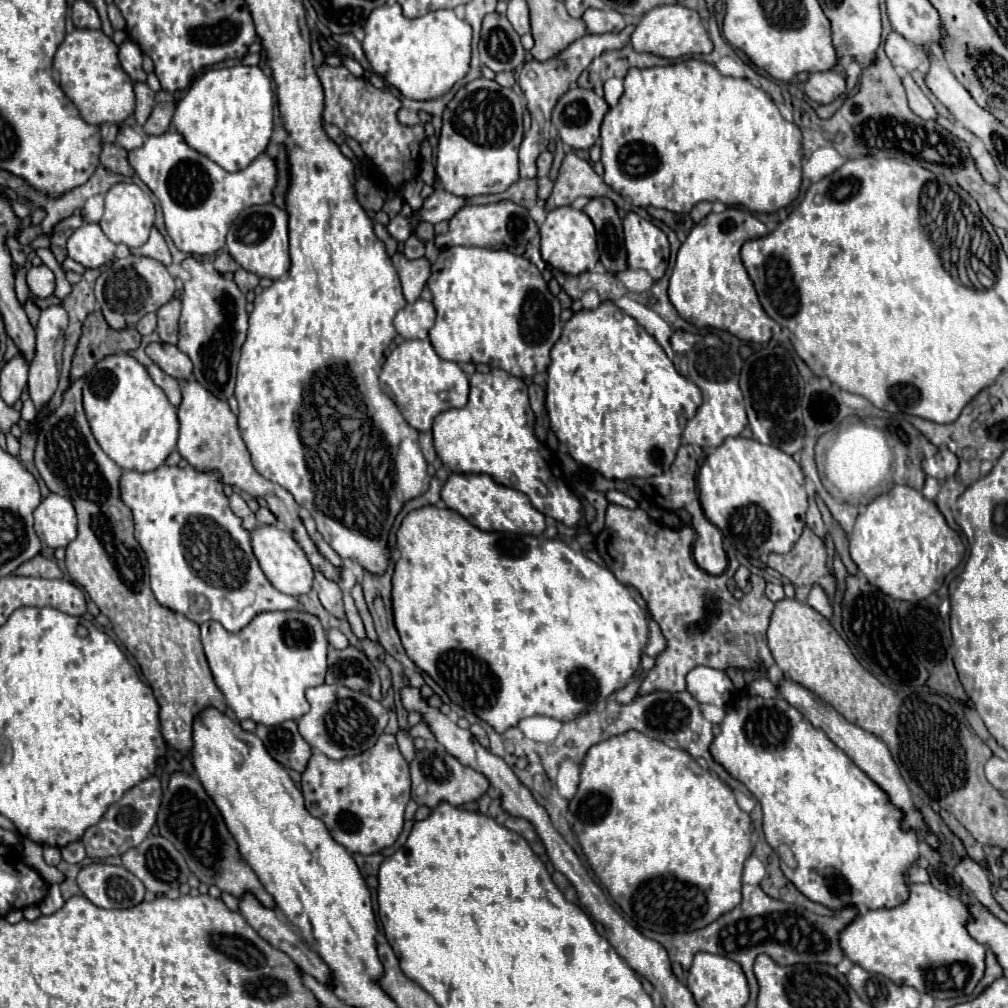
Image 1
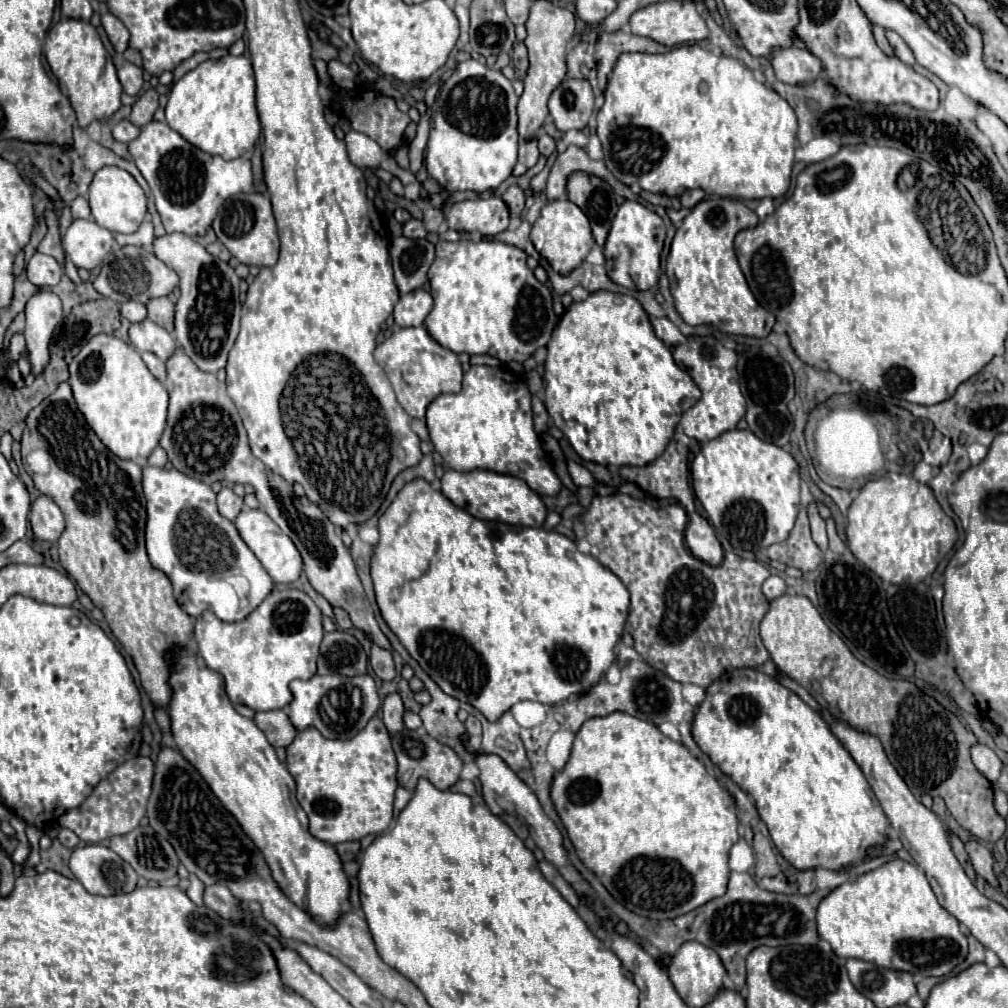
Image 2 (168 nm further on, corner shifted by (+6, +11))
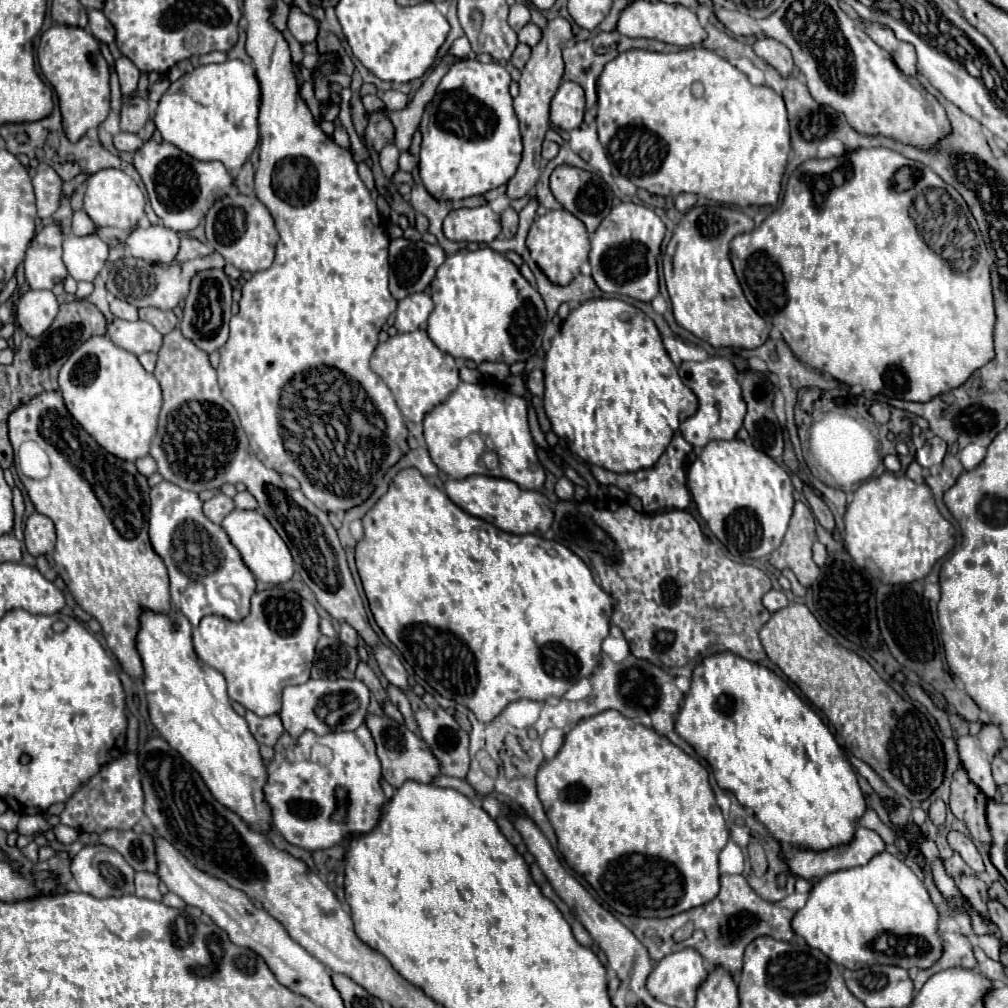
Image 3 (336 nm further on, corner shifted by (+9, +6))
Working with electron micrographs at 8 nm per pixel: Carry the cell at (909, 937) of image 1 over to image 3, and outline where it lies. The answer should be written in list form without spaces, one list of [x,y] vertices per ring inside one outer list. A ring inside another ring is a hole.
[[[882,852],[874,856],[866,866],[834,872],[816,880],[806,906],[796,912],[792,928],[808,942],[808,946],[818,948],[830,960],[850,970],[874,964],[900,966],[906,970],[916,966],[924,970],[936,964],[944,954],[944,942],[938,934],[938,918],[938,910],[922,880],[902,860],[890,852]]]

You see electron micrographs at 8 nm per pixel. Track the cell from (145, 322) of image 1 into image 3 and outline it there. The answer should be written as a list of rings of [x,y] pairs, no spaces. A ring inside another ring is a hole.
[[[116,298],[110,300],[110,312],[112,312],[116,318],[124,318],[124,320],[130,320],[130,322],[138,320],[138,310],[136,310],[132,304],[122,302],[122,300],[116,300]]]

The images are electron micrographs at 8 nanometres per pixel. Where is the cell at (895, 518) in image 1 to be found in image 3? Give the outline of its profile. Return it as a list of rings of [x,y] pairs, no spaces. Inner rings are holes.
[[[884,472],[880,478],[864,482],[856,492],[854,500],[848,504],[844,514],[844,542],[848,554],[862,568],[870,568],[874,576],[880,576],[884,584],[910,584],[922,580],[930,574],[936,560],[948,554],[954,548],[954,526],[942,518],[934,504],[932,490],[926,484],[916,484],[904,474]]]

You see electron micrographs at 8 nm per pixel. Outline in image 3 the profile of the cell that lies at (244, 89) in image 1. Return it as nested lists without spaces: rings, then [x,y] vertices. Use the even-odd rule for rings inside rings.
[[[226,60],[222,64],[198,66],[190,74],[184,74],[180,80],[172,82],[170,88],[164,92],[164,96],[158,102],[158,108],[156,108],[156,114],[154,114],[154,124],[162,132],[164,140],[170,140],[170,144],[174,144],[176,148],[182,148],[182,152],[194,156],[196,160],[220,160],[228,170],[238,170],[248,160],[248,156],[252,154],[252,150],[258,144],[258,120],[256,120],[258,118],[258,104],[260,104],[260,86],[258,86],[258,80],[256,80],[256,74],[254,74],[254,66],[244,64],[242,60]]]

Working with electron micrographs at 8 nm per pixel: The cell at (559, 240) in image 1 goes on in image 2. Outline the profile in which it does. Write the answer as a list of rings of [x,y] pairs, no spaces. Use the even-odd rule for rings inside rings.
[[[567,199],[549,201],[541,209],[541,215],[533,223],[533,229],[531,229],[531,241],[533,241],[535,249],[539,251],[539,255],[543,255],[549,261],[549,265],[553,267],[553,271],[557,271],[559,275],[569,275],[569,271],[579,267],[595,245],[595,239],[591,235],[591,227],[589,227],[589,219],[575,203],[571,203]]]

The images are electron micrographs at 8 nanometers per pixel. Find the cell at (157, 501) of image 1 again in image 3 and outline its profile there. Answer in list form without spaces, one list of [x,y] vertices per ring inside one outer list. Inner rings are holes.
[[[168,480],[152,486],[148,520],[150,542],[168,568],[174,608],[178,608],[193,627],[208,614],[240,622],[250,614],[250,598],[256,594],[256,578],[224,528],[206,518],[202,504],[204,502],[196,492],[182,490]]]

